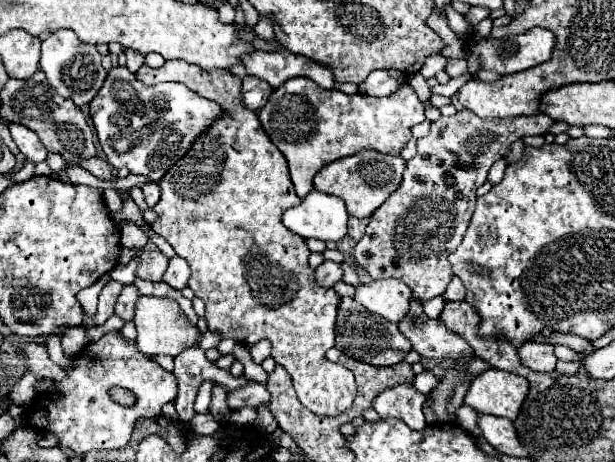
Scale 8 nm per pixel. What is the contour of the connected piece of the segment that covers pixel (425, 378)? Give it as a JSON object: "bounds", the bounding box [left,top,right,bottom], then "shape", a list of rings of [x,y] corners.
{"bounds":[414,371,438,395],"shape":[[[424,371],[424,373],[416,375],[416,379],[414,379],[414,387],[422,395],[428,395],[436,387],[436,383],[438,383],[438,377],[432,371]]]}

